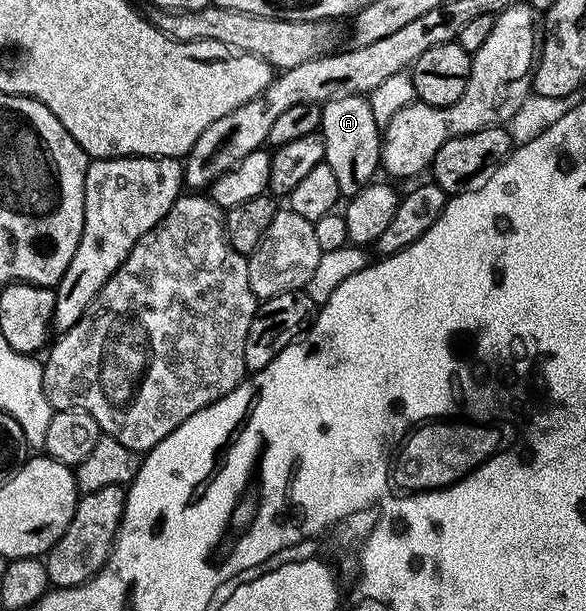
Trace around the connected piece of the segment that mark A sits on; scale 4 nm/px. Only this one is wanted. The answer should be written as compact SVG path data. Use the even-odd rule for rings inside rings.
M362 93L328 101L322 106L322 110L321 136L325 143L324 162L333 167L340 198L356 197L365 186L376 180L375 172L377 174L380 172L379 156L383 150L381 123L373 115L370 100Z

